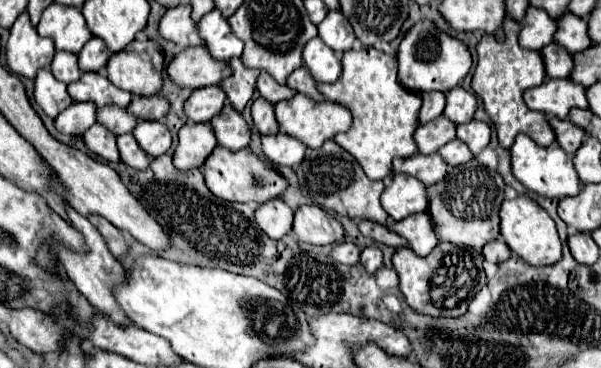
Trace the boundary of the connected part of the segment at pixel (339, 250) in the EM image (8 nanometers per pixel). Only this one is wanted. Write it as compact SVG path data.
M347 241L335 245L333 251L331 251L331 257L339 263L345 263L345 265L359 263L359 255L361 255L361 251L353 243L347 243Z

